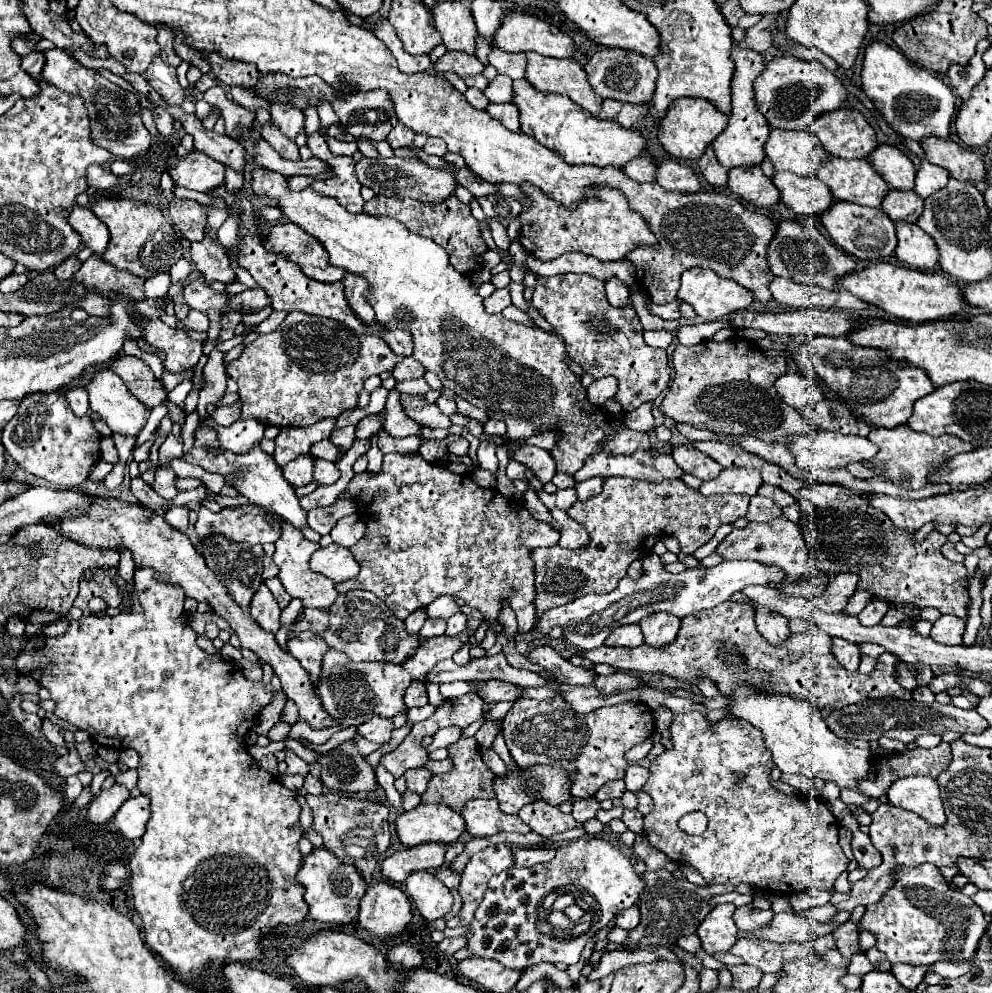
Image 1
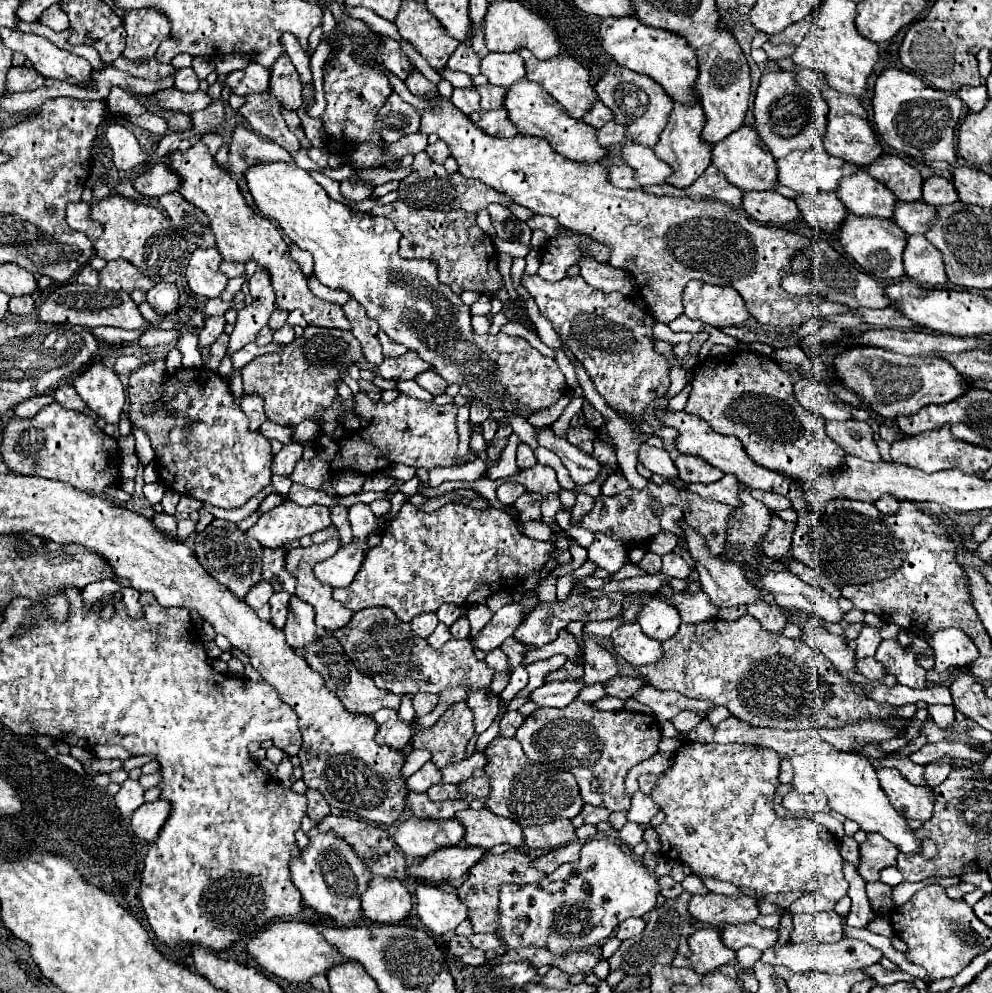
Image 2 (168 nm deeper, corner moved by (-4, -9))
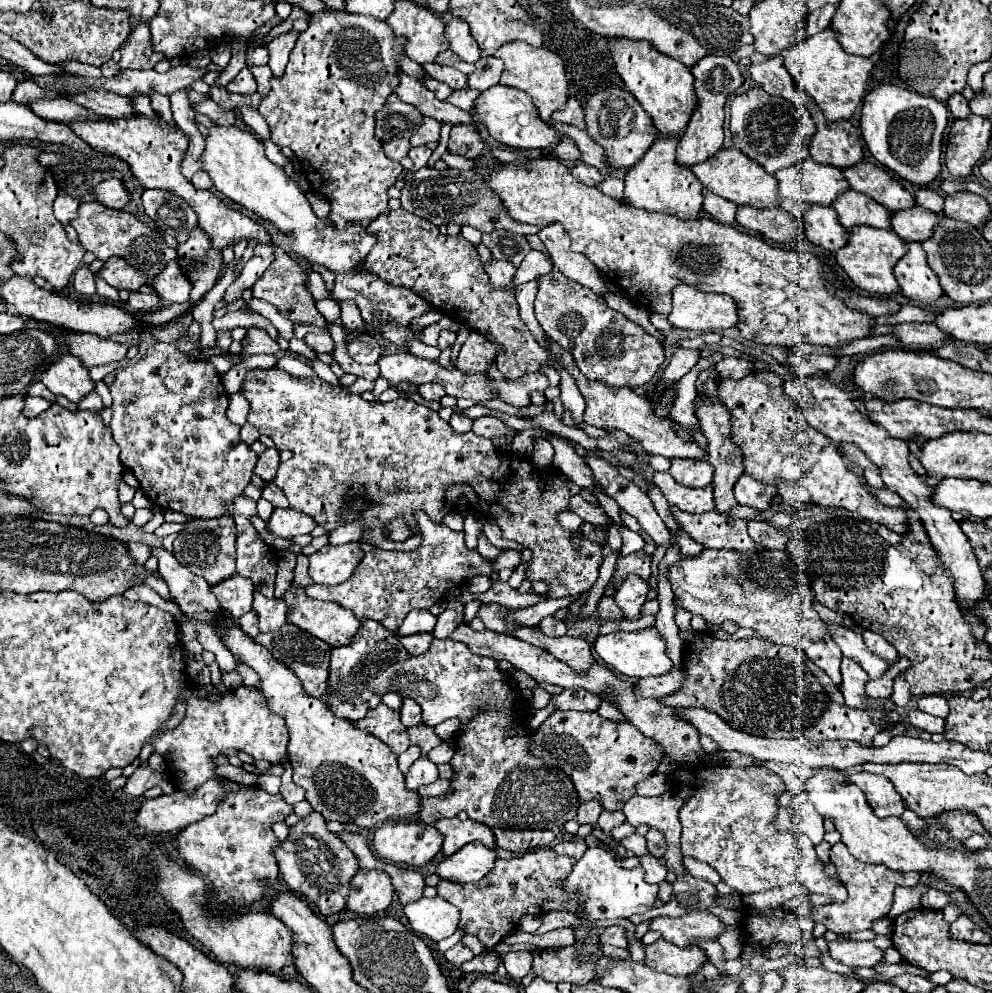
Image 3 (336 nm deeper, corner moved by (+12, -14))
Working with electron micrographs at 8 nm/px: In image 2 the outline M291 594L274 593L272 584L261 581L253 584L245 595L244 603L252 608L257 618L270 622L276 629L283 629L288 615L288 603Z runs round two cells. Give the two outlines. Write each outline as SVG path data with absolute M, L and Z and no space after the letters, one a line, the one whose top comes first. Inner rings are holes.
M261 581L253 584L251 590L245 595L244 603L252 608L253 613L261 620L269 620L270 598L273 596L274 589L272 584L267 581Z
M276 592L273 593L273 596L270 598L270 614L268 622L270 622L273 628L283 629L283 626L285 626L290 597L291 594Z

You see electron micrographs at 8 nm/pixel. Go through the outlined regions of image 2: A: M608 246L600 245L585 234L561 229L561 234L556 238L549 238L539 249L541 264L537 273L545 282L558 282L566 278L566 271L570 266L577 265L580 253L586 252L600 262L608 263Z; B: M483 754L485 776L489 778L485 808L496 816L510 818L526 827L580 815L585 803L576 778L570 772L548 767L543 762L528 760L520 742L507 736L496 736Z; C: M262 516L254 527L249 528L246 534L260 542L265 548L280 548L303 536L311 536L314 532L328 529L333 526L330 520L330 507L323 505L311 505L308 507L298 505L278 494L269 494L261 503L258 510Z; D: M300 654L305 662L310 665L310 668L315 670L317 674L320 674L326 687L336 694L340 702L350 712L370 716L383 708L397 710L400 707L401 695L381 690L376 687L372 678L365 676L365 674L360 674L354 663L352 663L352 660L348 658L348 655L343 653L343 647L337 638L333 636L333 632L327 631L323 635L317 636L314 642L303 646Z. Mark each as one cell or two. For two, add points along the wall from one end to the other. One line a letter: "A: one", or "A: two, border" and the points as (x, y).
A: one
B: one
C: two, border (285, 498), (277, 506), (261, 513)
D: one

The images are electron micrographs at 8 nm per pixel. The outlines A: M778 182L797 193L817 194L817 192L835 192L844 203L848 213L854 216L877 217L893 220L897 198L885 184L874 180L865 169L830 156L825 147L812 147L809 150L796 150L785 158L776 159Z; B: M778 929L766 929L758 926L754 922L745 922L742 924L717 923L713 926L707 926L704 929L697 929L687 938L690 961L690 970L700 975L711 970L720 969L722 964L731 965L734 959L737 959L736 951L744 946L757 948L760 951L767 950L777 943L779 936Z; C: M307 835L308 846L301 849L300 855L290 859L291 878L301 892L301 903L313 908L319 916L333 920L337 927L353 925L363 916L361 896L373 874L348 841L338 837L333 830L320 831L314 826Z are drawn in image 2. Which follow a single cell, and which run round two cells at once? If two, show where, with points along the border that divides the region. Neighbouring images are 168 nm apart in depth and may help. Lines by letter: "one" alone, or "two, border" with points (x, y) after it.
A: two, border (860, 169), (855, 173), (845, 176), (839, 182), (839, 186), (835, 191)
B: two, border (712, 927), (719, 932), (720, 940), (728, 948), (735, 951)
C: one

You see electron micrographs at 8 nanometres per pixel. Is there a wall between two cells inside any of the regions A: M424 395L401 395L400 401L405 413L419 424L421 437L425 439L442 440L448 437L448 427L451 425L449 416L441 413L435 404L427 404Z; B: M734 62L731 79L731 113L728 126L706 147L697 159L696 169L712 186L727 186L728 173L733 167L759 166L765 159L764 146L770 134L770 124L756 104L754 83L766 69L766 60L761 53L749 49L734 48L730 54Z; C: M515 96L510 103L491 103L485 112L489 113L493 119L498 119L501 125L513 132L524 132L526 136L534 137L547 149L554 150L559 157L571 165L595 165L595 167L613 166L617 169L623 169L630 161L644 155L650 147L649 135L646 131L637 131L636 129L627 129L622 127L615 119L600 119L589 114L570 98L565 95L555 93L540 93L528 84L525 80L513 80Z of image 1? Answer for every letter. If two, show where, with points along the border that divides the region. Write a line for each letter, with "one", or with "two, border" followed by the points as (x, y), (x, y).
A: two, border (420, 426), (434, 427), (447, 428)
B: two, border (712, 144), (711, 147), (715, 157), (728, 170)
C: two, border (513, 101), (520, 113), (521, 131)

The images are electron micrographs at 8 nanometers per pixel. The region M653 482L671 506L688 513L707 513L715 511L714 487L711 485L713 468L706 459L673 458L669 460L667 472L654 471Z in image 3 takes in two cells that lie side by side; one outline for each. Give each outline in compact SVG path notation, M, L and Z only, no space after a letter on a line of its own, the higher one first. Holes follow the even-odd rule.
M670 459L667 473L672 475L676 483L693 488L706 487L713 478L712 465L707 463L706 459Z
M654 471L653 476L655 486L661 490L671 506L688 513L715 511L714 487L711 484L700 488L685 487L676 483L670 473Z

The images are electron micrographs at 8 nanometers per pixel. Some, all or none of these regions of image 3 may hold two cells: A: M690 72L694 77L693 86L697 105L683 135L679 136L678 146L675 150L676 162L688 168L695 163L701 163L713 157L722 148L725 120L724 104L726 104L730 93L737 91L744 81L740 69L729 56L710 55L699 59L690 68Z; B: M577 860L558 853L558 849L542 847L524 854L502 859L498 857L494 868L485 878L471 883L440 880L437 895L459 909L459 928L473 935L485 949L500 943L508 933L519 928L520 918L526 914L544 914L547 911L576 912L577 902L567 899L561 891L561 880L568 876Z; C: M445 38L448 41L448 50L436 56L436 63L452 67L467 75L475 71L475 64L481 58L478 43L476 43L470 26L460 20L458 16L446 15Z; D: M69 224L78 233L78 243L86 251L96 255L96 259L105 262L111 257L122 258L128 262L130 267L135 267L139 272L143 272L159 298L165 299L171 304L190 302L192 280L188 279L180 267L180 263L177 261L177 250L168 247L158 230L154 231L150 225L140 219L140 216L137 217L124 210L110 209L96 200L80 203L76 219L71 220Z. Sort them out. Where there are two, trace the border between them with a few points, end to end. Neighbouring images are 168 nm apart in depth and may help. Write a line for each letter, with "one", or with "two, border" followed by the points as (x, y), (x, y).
A: one
B: one
C: two, border (449, 49), (459, 58), (474, 64)
D: two, border (176, 260), (172, 260), (148, 281)

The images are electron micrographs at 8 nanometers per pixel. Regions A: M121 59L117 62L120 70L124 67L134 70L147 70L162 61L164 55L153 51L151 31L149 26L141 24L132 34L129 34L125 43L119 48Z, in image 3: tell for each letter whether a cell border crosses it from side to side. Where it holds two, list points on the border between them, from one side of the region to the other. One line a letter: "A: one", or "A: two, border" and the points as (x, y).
A: one

